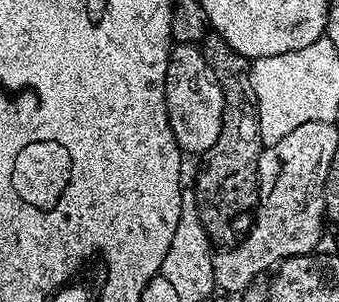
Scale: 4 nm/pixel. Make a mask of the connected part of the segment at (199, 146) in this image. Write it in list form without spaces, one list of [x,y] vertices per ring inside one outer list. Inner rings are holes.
[[[177,43],[169,52],[167,63],[167,79],[165,80],[165,102],[167,103],[167,119],[171,123],[171,131],[175,135],[175,143],[182,154],[197,153],[203,155],[211,147],[215,147],[215,139],[219,139],[219,127],[223,127],[223,91],[217,77],[211,71],[207,59],[200,48],[193,43]]]

